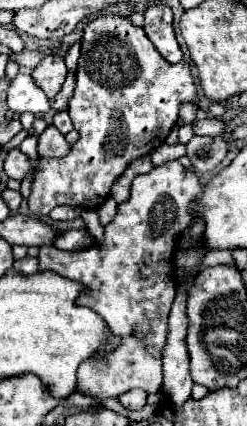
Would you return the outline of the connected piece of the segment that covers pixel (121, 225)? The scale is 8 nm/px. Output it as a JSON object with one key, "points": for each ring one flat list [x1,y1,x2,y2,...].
{"points":[[178,160,166,162,134,178,130,198,118,206,118,214,104,227,104,239,98,246,76,252,40,246,40,270,58,272,86,286,78,306,96,310,110,334,120,338,120,346,108,344,108,350,80,364,78,392,96,400,118,398,134,388,142,388,148,394,160,392,164,378,162,348,168,338,168,314,176,298,172,258,180,232,192,220,188,208,200,192,202,184,192,170,186,170]]}

